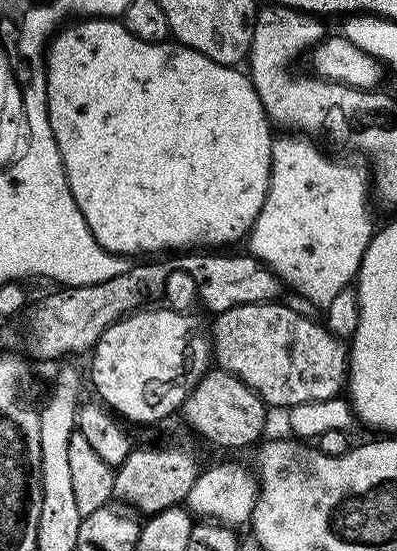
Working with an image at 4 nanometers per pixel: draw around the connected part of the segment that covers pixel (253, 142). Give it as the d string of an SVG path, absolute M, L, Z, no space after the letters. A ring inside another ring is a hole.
M81 17L58 30L49 40L45 52L45 92L51 133L55 133L55 145L61 154L71 197L75 197L75 205L79 205L87 229L91 229L95 241L99 241L105 251L126 257L153 257L156 251L181 253L186 249L225 249L228 243L237 243L240 239L242 242L248 236L267 197L275 131L259 101L259 93L253 88L252 79L244 70L211 61L211 57L203 57L203 53L176 41L139 41L139 37L131 37L125 26L113 17Z

